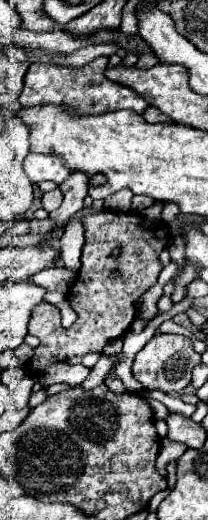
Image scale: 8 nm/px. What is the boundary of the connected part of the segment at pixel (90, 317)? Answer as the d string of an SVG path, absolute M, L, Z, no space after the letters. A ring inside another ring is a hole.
M96 211L86 213L82 219L86 229L84 249L82 249L82 269L74 281L70 293L66 295L70 307L76 311L78 319L70 329L60 325L60 311L48 303L40 303L32 311L28 323L28 333L40 339L34 357L28 361L32 373L40 373L52 363L66 361L76 355L98 353L102 347L124 335L130 329L130 323L136 315L136 303L142 293L146 293L162 271L160 253L168 245L168 235L160 227L168 227L164 221L150 223L138 213L114 213L114 211ZM120 247L120 257L112 257L112 249Z

